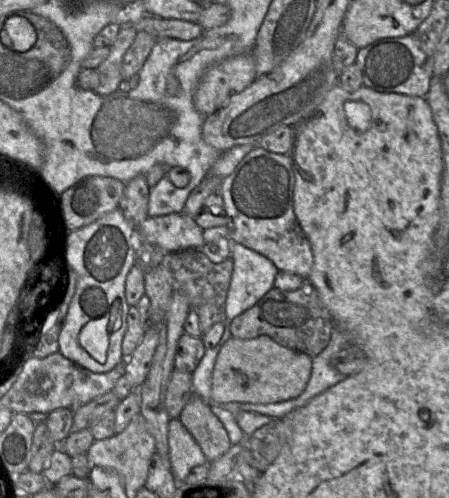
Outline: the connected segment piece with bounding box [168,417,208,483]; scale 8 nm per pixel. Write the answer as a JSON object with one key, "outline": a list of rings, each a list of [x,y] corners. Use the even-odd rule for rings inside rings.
{"outline":[[[178,418],[168,426],[170,467],[177,482],[185,481],[190,470],[208,463],[200,446]]]}

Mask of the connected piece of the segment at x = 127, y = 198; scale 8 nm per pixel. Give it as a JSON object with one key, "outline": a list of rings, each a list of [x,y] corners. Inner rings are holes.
{"outline":[[[138,175],[126,183],[120,199],[118,208],[136,231],[149,217],[148,201],[150,189],[145,175]]]}

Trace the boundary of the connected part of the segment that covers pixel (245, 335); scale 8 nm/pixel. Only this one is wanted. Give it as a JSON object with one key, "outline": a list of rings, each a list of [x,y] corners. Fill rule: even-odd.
{"outline":[[[304,280],[302,286],[294,291],[273,287],[254,306],[233,318],[230,323],[233,338],[254,339],[265,335],[277,344],[305,353],[311,358],[328,345],[333,328],[332,317],[308,280]]]}

